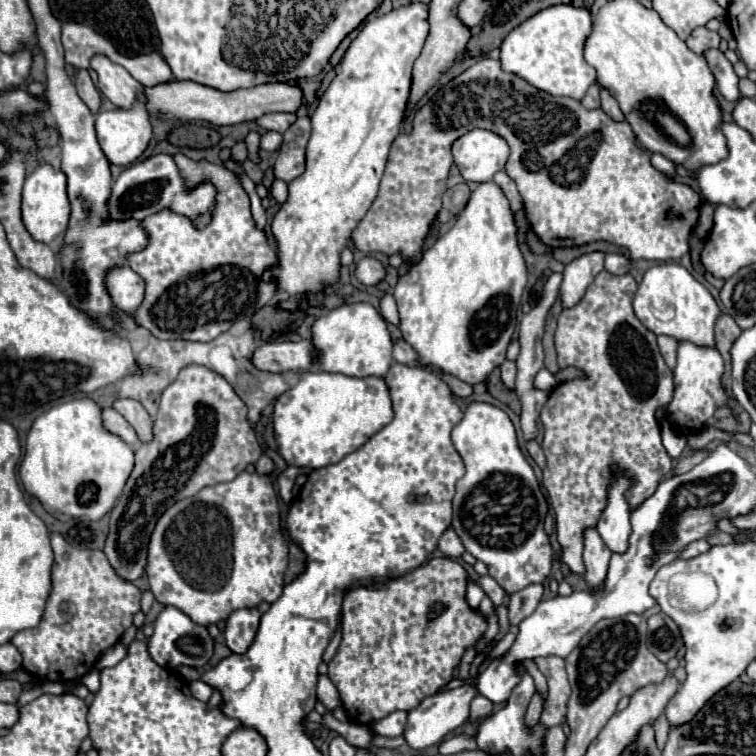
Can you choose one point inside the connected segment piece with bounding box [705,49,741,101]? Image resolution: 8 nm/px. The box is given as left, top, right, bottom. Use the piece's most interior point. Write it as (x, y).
(723, 70)

